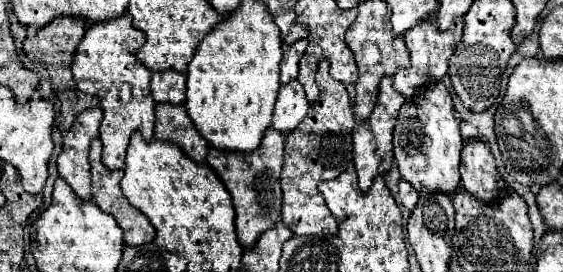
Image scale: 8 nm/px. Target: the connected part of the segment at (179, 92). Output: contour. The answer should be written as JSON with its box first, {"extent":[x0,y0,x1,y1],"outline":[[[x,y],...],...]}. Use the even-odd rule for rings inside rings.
{"extent":[152,69,186,103],"outline":[[[168,69],[152,73],[152,95],[156,103],[184,103],[186,93],[186,75]]]}

